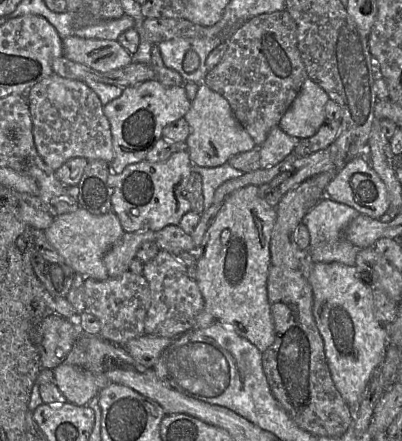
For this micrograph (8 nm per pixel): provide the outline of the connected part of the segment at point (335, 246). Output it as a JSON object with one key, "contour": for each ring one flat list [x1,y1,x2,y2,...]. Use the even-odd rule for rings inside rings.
{"contour":[[323,197,313,208,311,208,302,218,309,231,309,246,307,248,313,262,338,262,348,266,355,266,356,255,360,251,344,237,344,230,348,224,358,217,360,213,354,208,336,202,328,197]]}

